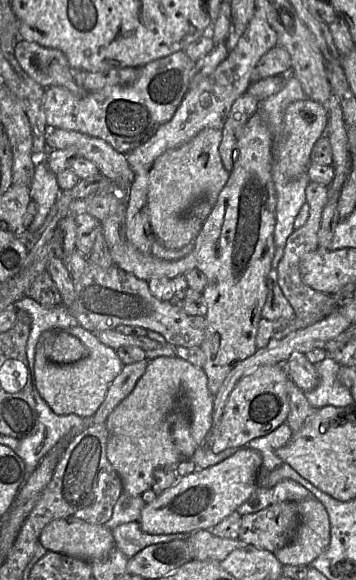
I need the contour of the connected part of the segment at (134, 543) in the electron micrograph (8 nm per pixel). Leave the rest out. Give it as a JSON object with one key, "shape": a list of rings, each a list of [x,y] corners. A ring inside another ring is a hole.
{"shape":[[[136,521],[121,524],[114,528],[112,533],[116,547],[129,559],[149,545],[169,542],[174,539],[187,539],[190,535],[183,533],[148,534],[141,529],[139,522]]]}

